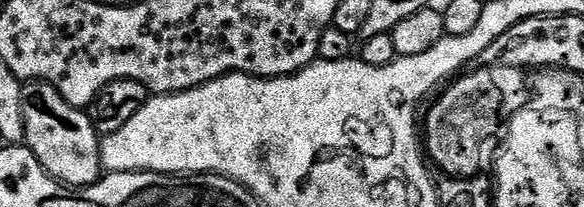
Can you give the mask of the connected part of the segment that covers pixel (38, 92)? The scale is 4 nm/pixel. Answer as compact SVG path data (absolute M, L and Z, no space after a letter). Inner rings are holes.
M40 81L23 84L22 122L26 128L25 146L36 155L49 177L54 177L71 189L95 185L103 176L100 134L90 122L89 112L68 103L51 85Z

